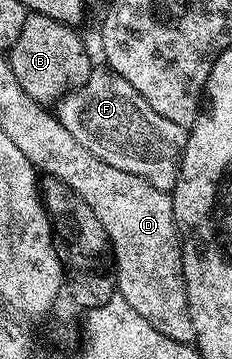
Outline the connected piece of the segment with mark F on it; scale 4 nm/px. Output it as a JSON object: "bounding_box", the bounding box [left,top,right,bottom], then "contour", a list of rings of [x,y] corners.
{"bounding_box":[57,69,188,192],"contour":[[[110,69],[92,70],[89,81],[75,91],[64,95],[57,104],[57,117],[93,157],[133,173],[149,181],[157,189],[172,192],[179,176],[179,162],[183,160],[183,150],[187,144],[188,128],[177,125],[163,117],[115,71]]]}

